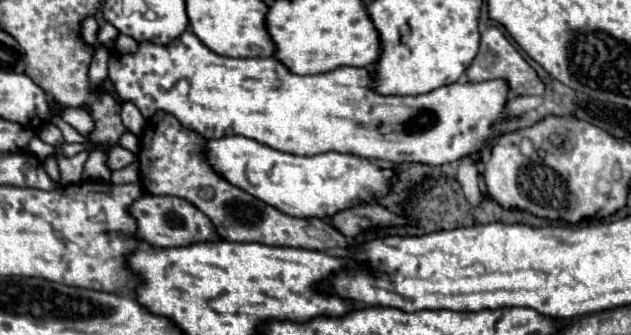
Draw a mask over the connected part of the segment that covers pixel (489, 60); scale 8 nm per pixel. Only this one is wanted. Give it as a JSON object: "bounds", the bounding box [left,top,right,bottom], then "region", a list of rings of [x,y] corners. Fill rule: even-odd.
{"bounds":[466,27,544,95],"region":[[[488,27],[482,33],[480,51],[478,51],[474,63],[468,67],[466,75],[468,75],[468,81],[488,81],[488,79],[506,77],[510,81],[512,91],[518,93],[518,95],[542,95],[544,93],[544,83],[540,81],[540,77],[536,75],[536,71],[524,61],[524,57],[516,51],[516,47],[496,27]]]}

